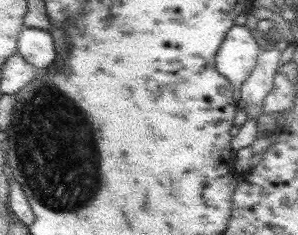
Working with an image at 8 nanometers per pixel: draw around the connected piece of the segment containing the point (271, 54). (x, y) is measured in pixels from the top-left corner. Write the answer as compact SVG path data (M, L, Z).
M279 48L263 51L249 78L240 87L240 100L248 118L258 118L263 108L263 101L273 89L274 76L279 68L282 52Z

